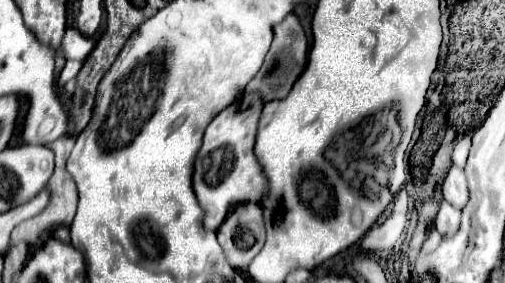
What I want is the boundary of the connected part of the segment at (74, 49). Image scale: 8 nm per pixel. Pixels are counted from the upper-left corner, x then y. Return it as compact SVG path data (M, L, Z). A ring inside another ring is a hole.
M69 27L61 41L61 53L65 59L85 61L89 53L95 49L97 41L93 37L85 37L77 27Z

